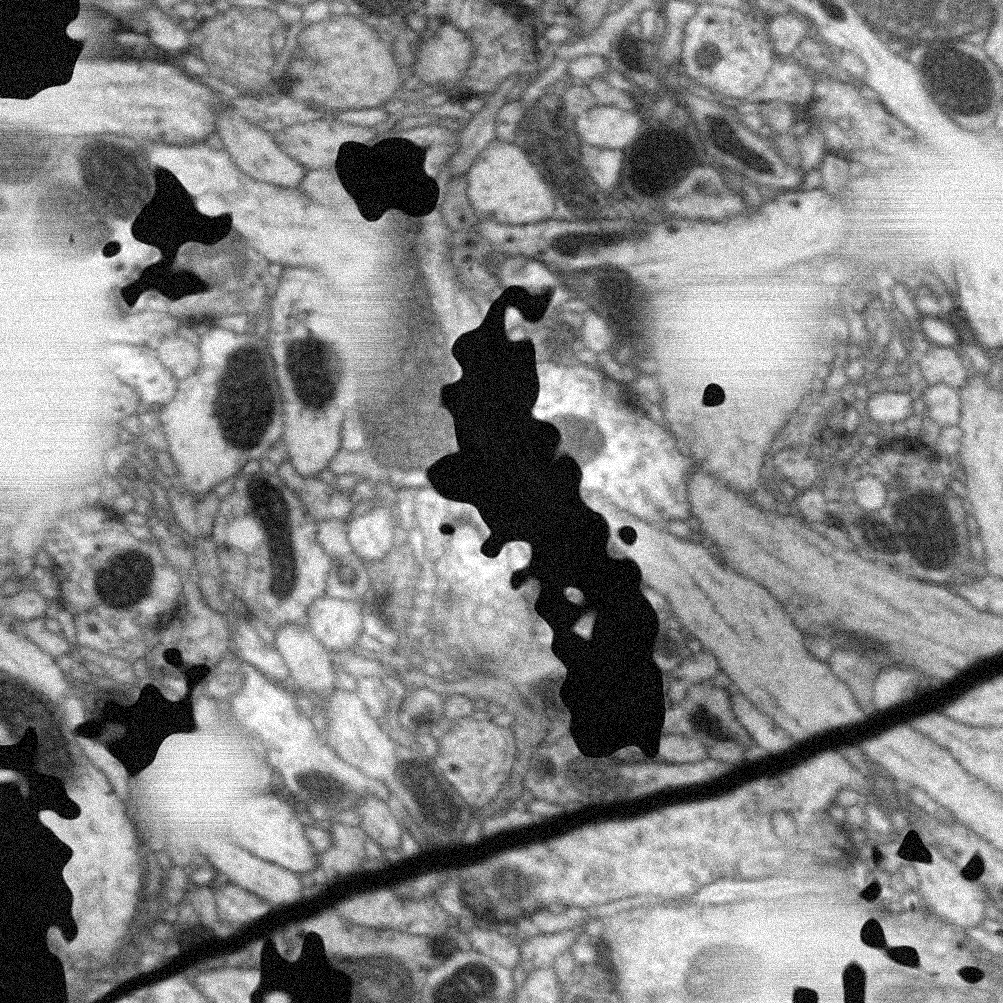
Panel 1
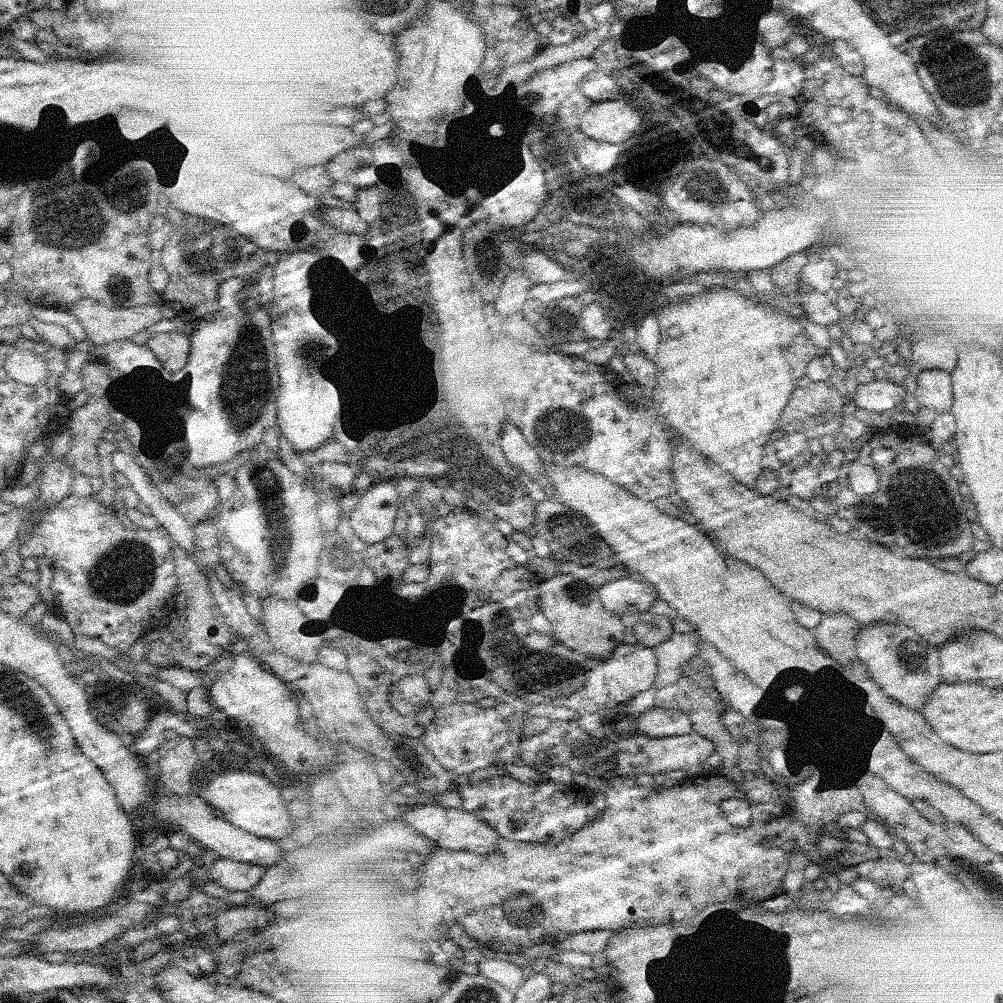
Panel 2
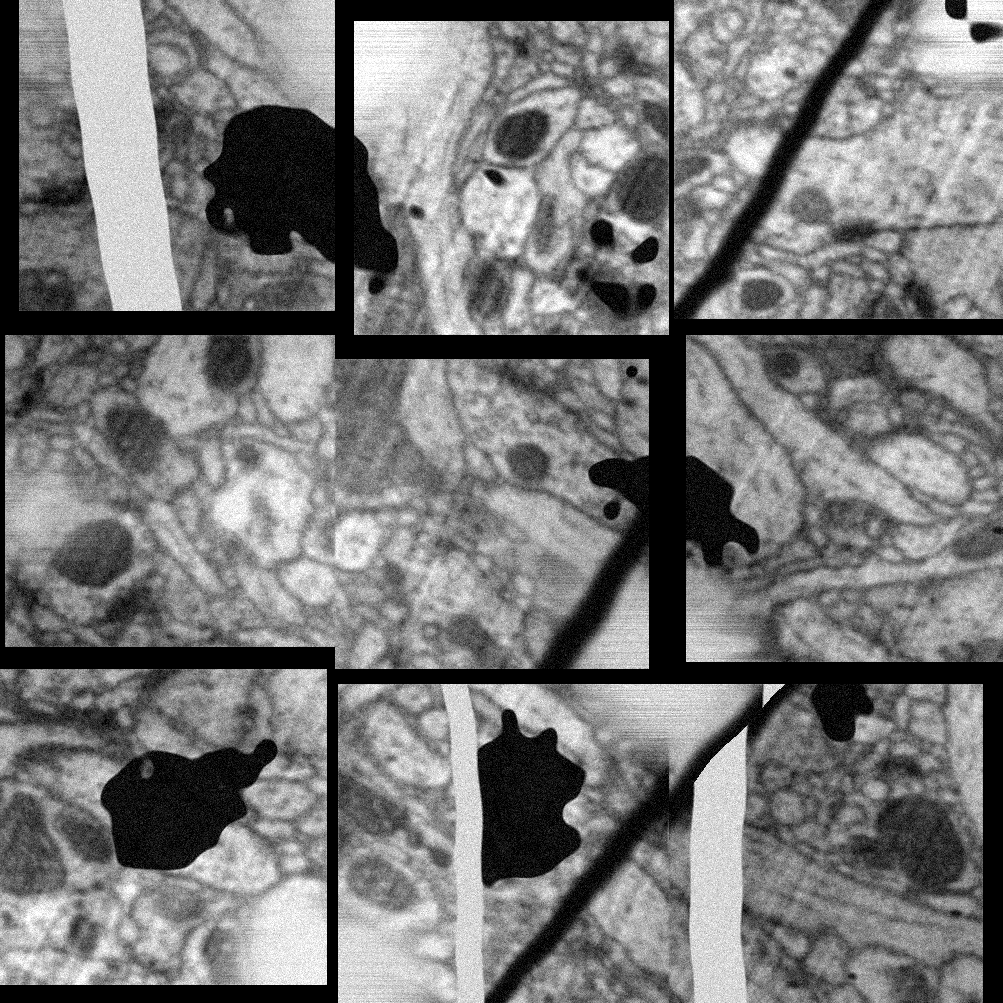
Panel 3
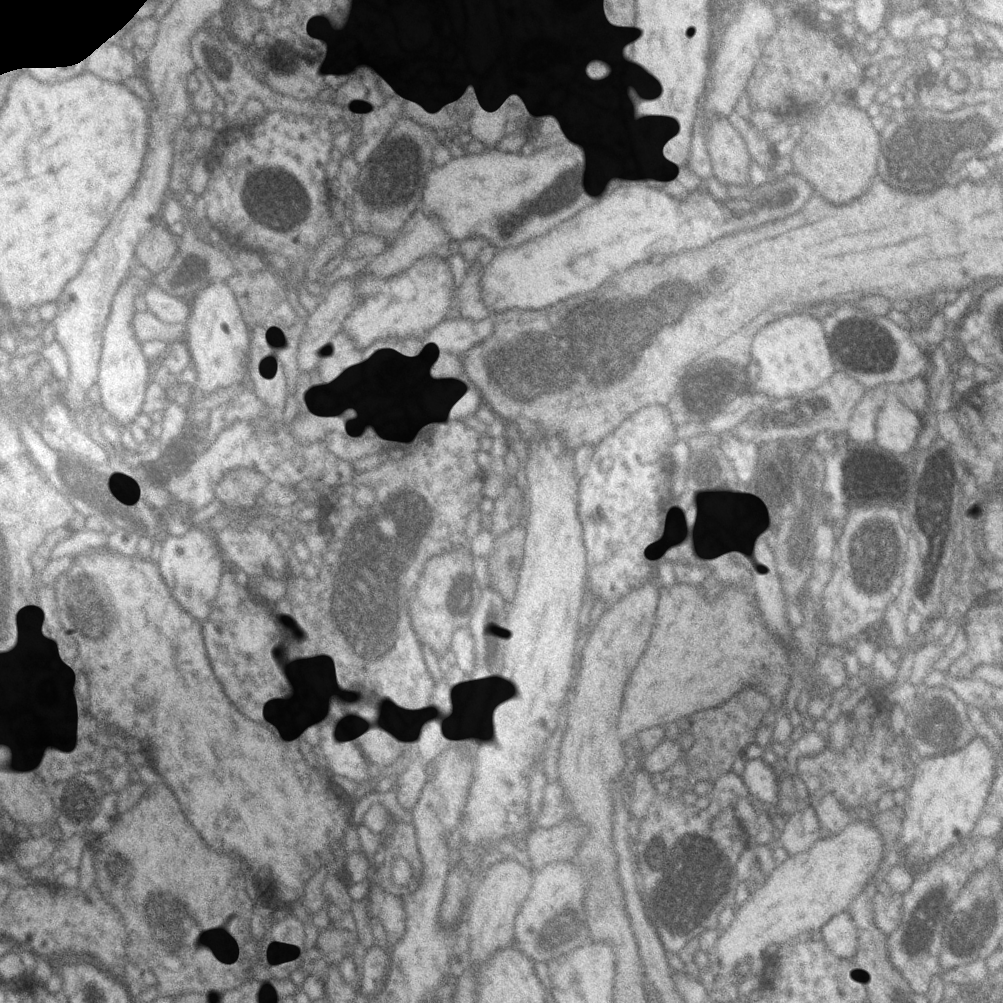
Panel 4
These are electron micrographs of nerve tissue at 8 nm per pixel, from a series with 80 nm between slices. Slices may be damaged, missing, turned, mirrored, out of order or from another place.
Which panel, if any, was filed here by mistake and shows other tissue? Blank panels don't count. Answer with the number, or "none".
none

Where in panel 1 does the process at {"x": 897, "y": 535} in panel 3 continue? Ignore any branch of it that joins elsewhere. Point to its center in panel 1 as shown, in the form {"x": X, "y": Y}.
{"x": 234, "y": 906}

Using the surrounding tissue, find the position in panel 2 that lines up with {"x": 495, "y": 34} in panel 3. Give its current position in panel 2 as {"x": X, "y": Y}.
{"x": 499, "y": 8}

